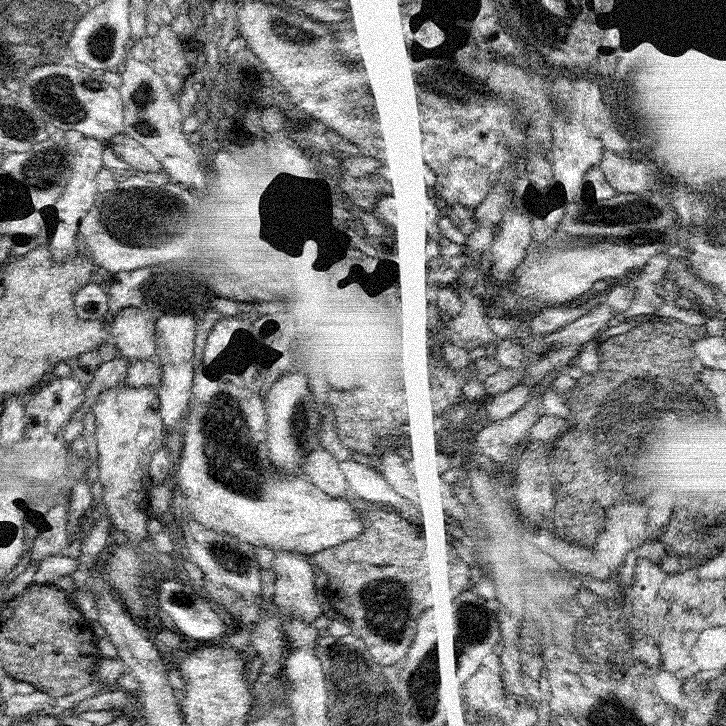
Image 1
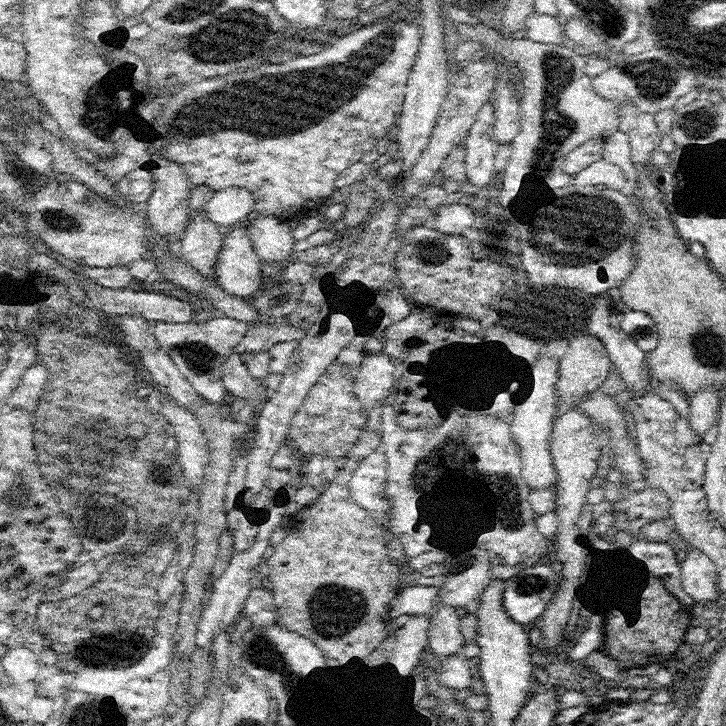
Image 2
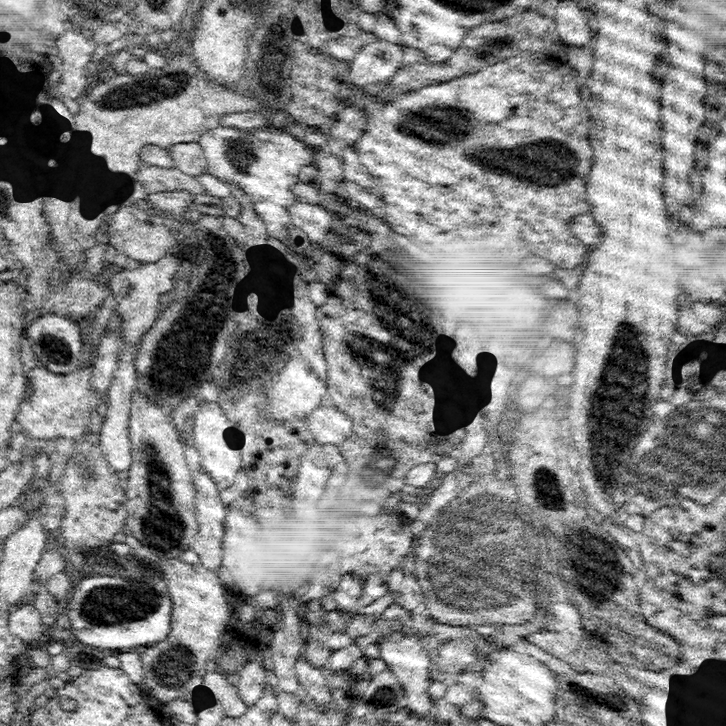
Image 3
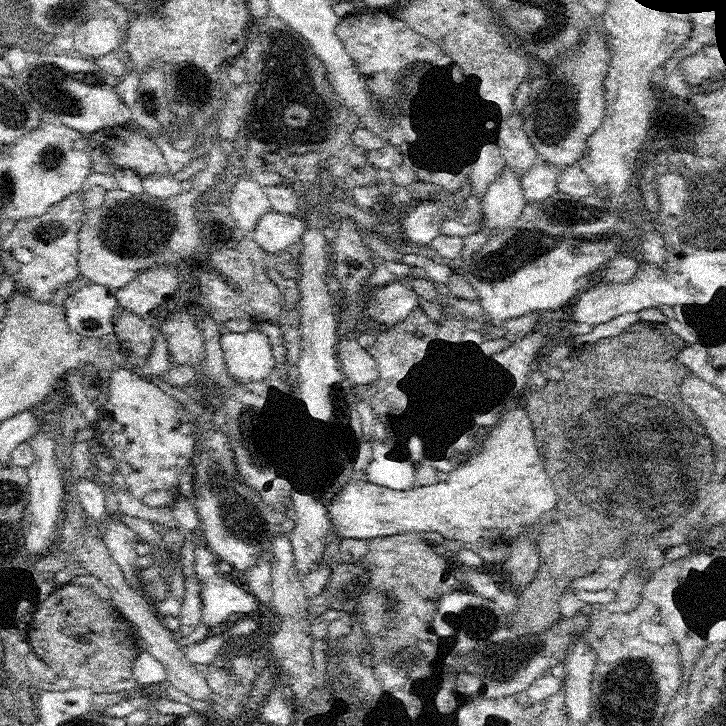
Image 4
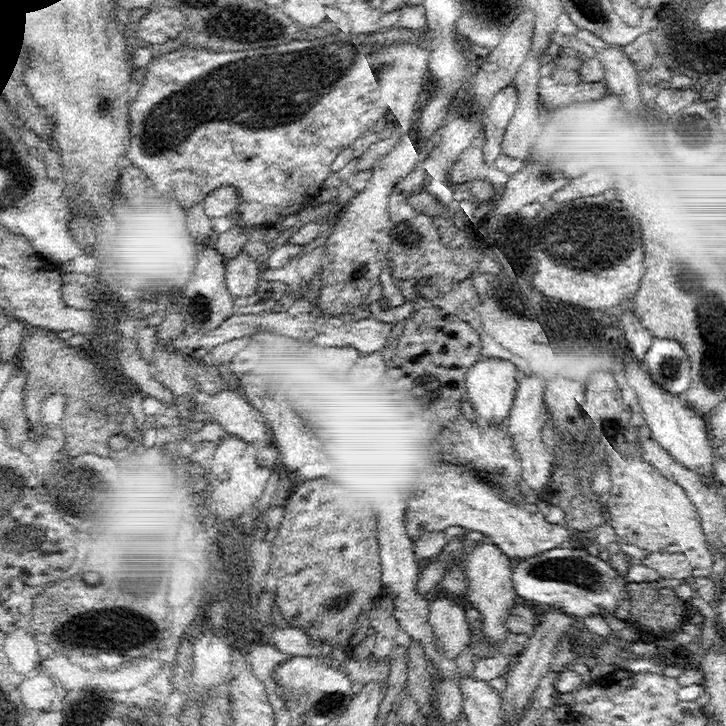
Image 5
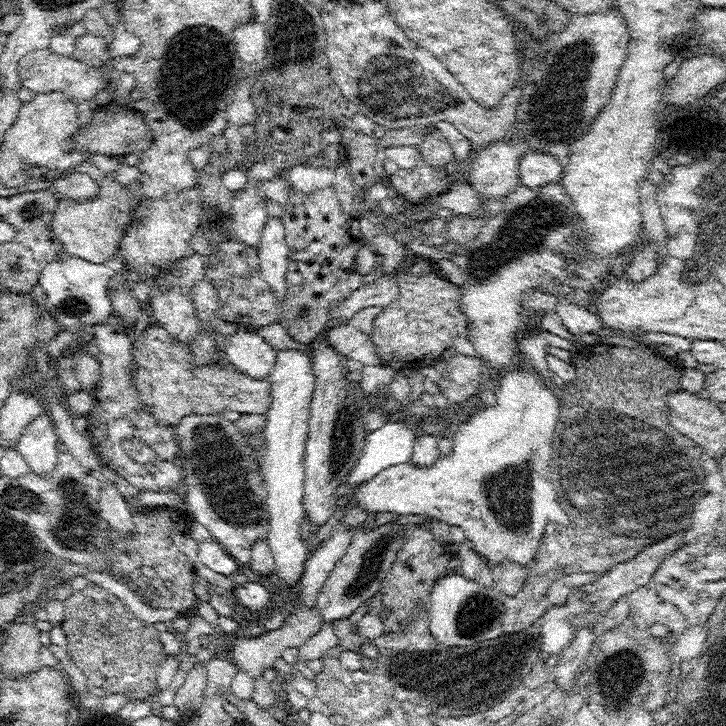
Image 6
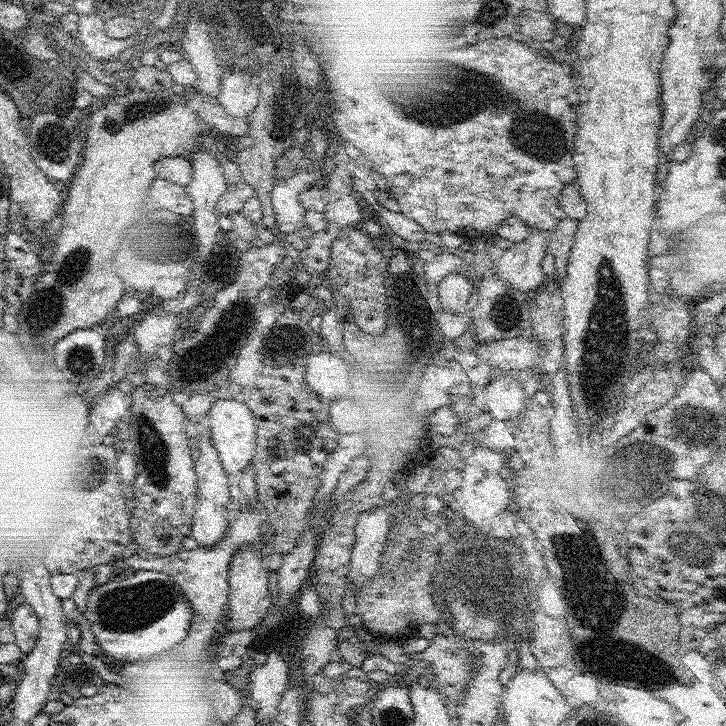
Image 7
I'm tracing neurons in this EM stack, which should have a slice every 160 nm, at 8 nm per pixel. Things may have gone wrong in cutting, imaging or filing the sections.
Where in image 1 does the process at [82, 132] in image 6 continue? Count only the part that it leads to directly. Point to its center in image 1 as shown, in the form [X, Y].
[132, 152]

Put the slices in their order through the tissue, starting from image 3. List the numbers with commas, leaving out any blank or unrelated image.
3, 7, 5, 2, 1, 4, 6

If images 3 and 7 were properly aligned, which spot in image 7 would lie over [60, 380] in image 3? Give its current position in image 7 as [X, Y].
[72, 392]

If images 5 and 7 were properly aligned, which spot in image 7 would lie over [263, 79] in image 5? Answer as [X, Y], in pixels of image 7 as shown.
[443, 79]

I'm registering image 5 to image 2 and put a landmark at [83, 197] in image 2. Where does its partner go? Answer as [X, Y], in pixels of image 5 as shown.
[78, 190]

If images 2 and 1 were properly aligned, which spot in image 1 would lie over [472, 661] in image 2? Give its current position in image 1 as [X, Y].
[256, 680]

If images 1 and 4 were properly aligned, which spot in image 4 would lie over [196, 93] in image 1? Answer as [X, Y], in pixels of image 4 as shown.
[224, 80]

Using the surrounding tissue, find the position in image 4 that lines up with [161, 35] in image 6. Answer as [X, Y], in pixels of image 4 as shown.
[162, 61]

